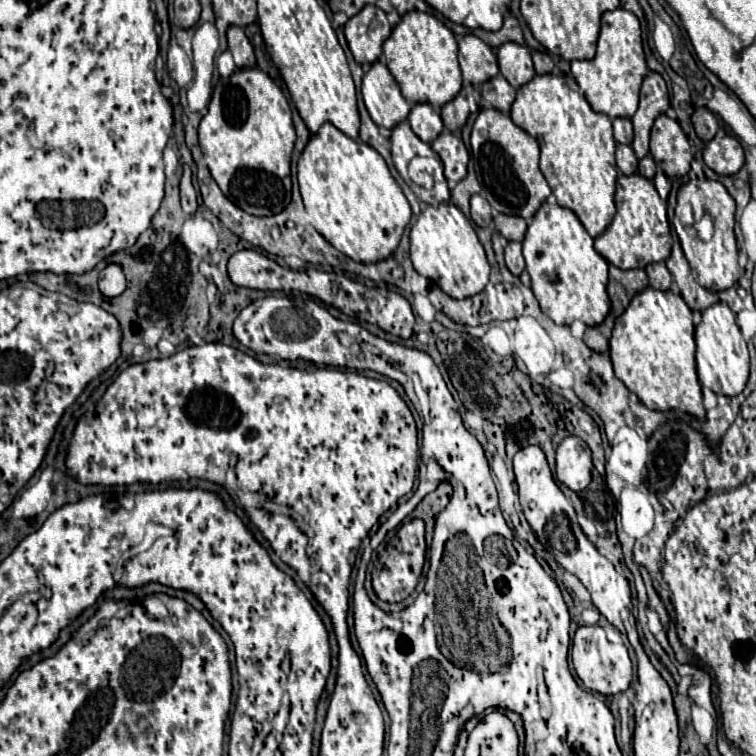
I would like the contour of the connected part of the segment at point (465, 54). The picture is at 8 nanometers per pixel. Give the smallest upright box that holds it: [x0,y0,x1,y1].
[458,35,498,85]

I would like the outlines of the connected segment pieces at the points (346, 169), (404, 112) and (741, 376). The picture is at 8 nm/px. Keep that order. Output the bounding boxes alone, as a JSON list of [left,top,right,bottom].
[[298,123,412,263],[362,61,410,129],[694,301,750,397]]

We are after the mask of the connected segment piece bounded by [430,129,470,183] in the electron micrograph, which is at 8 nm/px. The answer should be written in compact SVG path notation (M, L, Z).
M444 129L432 143L430 147L440 155L442 163L444 163L444 175L448 181L458 183L460 179L466 177L466 167L468 167L468 149L462 143L462 139L458 135L454 135L452 131Z

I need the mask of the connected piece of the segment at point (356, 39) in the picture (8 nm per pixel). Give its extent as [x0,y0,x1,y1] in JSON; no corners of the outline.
[344,5,390,65]

